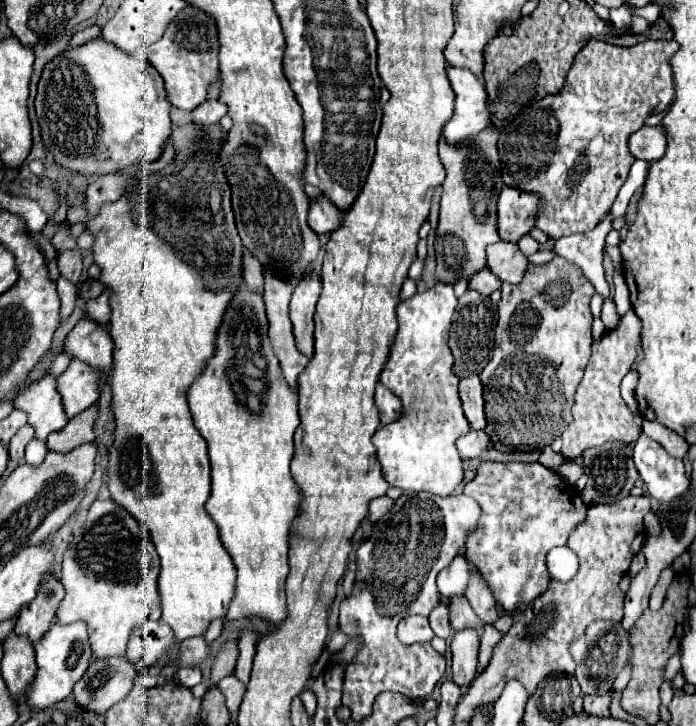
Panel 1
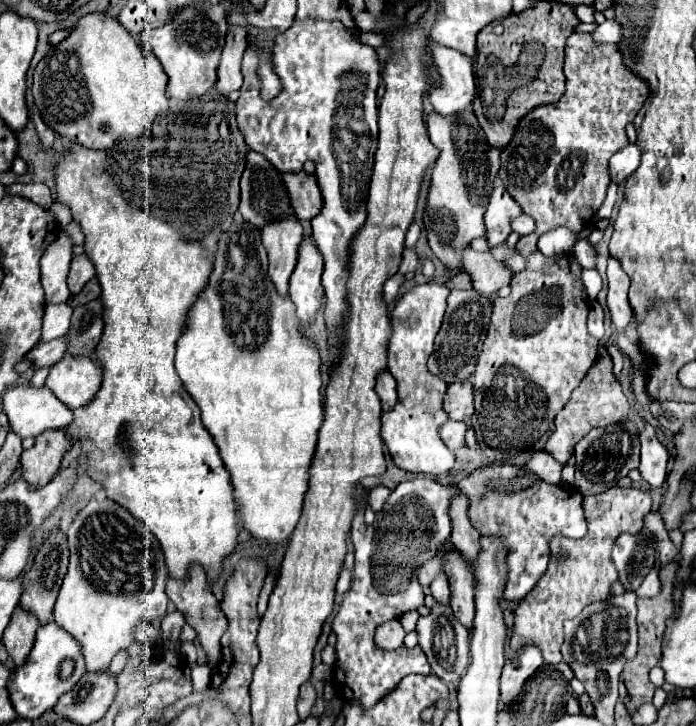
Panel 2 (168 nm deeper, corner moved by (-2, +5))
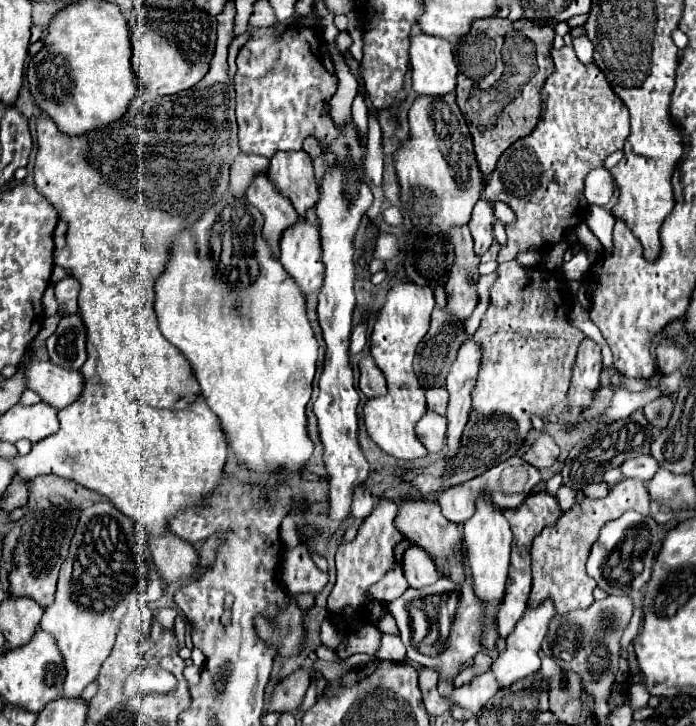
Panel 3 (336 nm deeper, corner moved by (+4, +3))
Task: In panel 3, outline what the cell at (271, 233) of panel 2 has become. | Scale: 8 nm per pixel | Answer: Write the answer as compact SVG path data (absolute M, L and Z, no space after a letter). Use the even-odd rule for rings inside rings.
M257 174L255 180L249 184L247 200L261 212L261 216L265 220L263 240L267 240L267 244L273 252L273 258L277 258L281 252L279 250L281 236L283 236L285 228L289 228L301 220L299 214L295 212L291 202L277 192L277 188L267 180L265 174Z

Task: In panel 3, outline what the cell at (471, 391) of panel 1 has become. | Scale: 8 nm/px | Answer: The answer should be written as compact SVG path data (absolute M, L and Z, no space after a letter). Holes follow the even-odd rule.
M429 388L429 390L425 392L425 396L427 396L427 406L429 406L429 410L445 416L449 392L447 392L445 388Z

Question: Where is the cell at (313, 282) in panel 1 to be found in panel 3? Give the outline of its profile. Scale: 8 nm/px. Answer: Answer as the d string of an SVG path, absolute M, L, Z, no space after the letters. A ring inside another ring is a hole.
M297 222L283 232L279 262L301 288L303 294L319 290L323 284L323 264L319 246L319 228Z

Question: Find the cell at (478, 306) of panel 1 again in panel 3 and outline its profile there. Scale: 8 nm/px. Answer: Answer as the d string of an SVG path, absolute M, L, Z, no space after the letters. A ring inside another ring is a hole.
M443 308L433 310L431 328L419 344L415 358L415 374L423 388L445 382L459 348L467 338L465 324L457 320L457 316L449 316Z

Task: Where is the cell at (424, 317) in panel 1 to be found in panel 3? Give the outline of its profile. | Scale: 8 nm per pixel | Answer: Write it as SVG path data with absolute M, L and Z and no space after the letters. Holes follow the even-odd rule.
M413 282L397 284L389 290L387 302L379 312L371 334L371 356L387 378L387 396L367 400L363 418L371 440L397 460L421 460L429 454L415 434L415 424L417 420L421 420L421 416L425 416L427 404L425 390L421 388L417 374L413 372L413 356L419 342L429 330L433 308L435 298L429 286L419 286Z

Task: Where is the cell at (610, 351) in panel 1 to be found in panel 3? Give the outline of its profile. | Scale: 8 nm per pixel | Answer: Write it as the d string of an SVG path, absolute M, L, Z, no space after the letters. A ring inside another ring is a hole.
M543 438L533 442L533 446L523 454L523 458L535 468L547 468L553 466L553 460L559 458L559 446L553 442L553 438Z

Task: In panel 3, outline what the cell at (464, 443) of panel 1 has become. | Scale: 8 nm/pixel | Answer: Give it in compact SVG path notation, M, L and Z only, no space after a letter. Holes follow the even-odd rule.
M427 412L417 422L417 436L425 444L429 452L443 452L445 450L445 436L447 436L447 418L435 412Z

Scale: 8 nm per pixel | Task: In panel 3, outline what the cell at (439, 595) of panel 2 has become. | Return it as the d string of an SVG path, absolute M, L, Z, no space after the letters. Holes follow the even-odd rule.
M411 546L405 552L403 572L405 572L405 578L407 578L409 586L415 588L415 590L419 590L423 586L429 586L429 584L435 584L439 580L439 574L437 574L437 568L435 568L433 560L419 546Z

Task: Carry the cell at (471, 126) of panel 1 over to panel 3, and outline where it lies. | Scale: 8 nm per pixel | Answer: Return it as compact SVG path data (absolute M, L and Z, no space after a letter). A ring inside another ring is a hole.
M417 34L411 38L409 62L413 90L423 96L445 96L455 92L457 62L453 46L437 36Z

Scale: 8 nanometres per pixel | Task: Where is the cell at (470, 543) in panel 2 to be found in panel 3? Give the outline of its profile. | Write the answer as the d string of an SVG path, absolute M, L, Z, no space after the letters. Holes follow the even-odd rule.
M467 340L447 376L447 392L449 392L449 408L447 408L447 460L457 456L461 448L461 434L467 424L467 416L471 410L471 390L477 378L477 366L481 360L479 346L473 340Z

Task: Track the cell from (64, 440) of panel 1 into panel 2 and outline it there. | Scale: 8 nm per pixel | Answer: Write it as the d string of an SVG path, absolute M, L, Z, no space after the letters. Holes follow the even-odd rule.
M51 430L35 438L35 446L21 454L21 476L31 488L45 486L55 470L63 454L71 448L71 440L63 430Z

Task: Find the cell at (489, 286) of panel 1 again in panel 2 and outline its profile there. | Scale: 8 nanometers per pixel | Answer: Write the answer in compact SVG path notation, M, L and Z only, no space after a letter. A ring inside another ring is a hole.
M457 272L455 276L449 276L449 278L445 280L445 286L447 286L449 290L453 290L453 288L457 288L457 290L469 290L469 288L471 288L471 280L467 278L467 274Z

